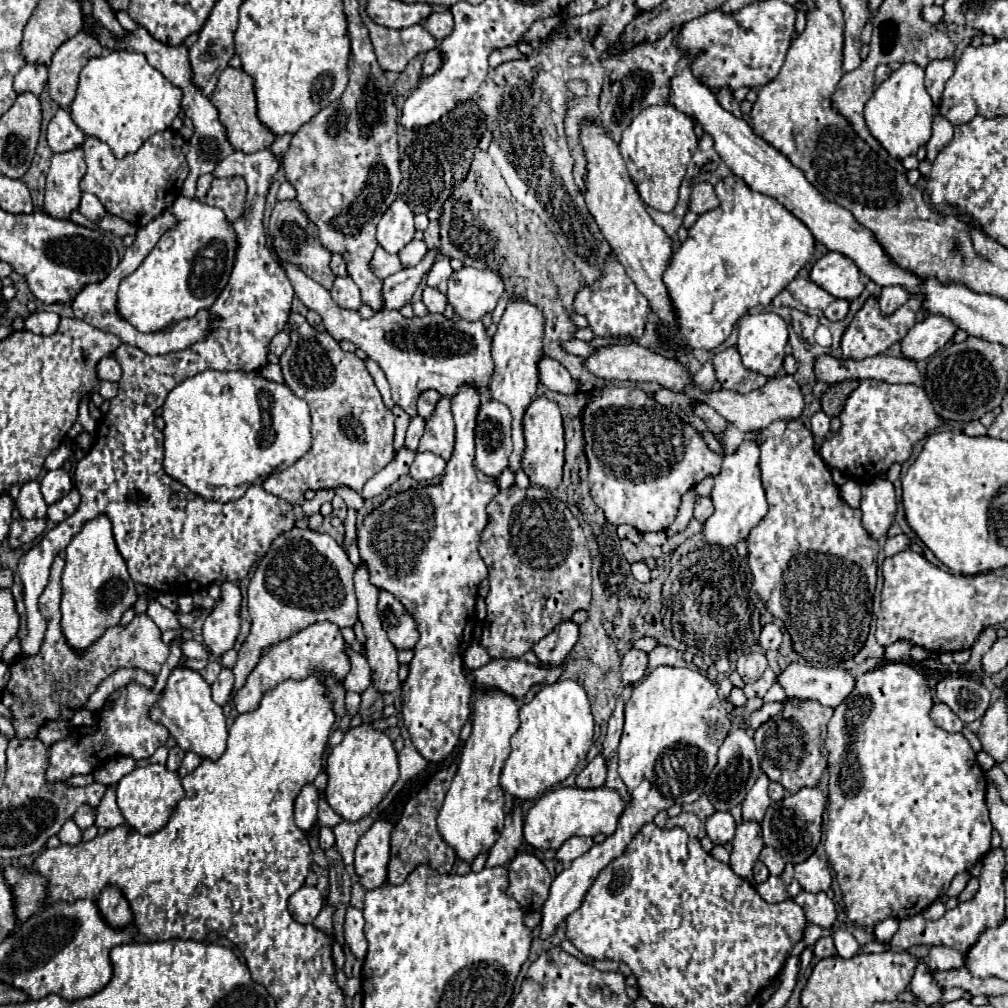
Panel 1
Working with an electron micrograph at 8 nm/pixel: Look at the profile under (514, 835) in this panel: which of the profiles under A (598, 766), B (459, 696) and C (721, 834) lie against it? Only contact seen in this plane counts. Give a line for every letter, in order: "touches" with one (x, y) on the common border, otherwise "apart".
A: apart
B: apart
C: apart

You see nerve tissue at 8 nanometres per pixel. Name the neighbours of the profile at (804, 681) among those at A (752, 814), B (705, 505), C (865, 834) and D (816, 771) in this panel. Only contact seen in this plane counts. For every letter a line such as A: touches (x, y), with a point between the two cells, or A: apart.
A: apart
B: apart
C: touches (847, 694)
D: touches (812, 699)

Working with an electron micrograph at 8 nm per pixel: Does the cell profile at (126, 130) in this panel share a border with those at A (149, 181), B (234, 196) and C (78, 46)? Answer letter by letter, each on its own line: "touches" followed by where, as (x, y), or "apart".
A: touches (128, 153)
B: apart
C: touches (78, 78)

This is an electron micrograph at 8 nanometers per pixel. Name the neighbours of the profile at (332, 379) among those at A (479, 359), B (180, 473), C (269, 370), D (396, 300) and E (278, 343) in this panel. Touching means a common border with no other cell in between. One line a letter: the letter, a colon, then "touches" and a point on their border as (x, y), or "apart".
A: touches (333, 337)
B: touches (310, 431)
C: touches (281, 372)
D: apart
E: touches (289, 342)

